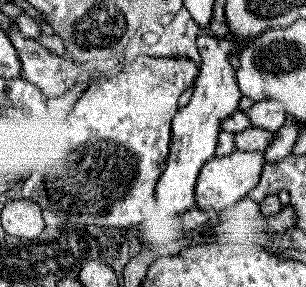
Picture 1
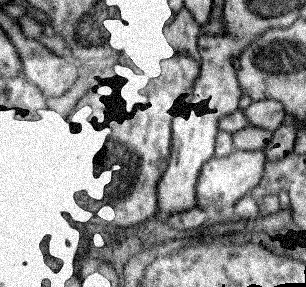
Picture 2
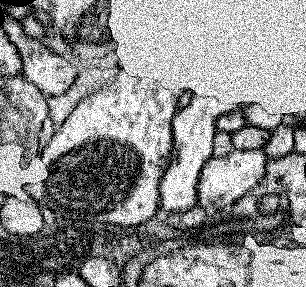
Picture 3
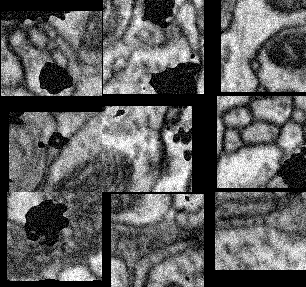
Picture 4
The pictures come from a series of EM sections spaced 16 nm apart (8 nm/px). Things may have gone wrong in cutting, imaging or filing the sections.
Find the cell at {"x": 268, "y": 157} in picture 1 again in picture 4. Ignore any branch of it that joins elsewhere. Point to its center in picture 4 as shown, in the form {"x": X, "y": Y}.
{"x": 293, "y": 137}

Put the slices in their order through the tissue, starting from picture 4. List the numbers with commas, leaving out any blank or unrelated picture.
4, 3, 2, 1

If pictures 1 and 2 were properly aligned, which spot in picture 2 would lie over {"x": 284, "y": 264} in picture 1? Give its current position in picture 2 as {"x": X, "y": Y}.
{"x": 284, "y": 264}

